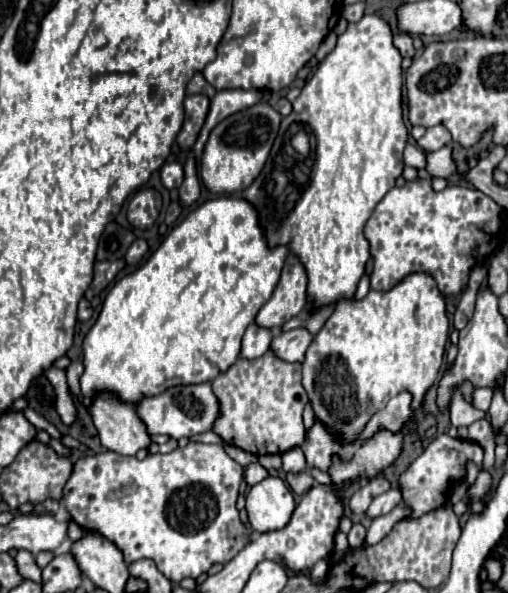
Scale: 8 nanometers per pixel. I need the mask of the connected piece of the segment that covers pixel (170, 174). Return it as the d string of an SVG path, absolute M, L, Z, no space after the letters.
M168 162L160 174L162 174L162 184L168 190L172 190L172 188L178 188L184 180L184 166L180 162Z

